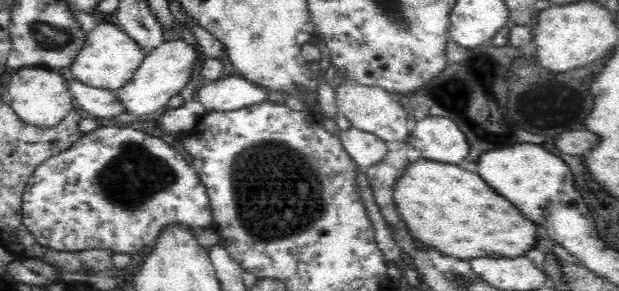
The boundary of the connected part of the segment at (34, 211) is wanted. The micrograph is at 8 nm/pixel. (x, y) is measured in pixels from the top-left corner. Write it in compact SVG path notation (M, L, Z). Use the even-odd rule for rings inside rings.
M103 126L92 132L84 133L84 136L78 138L78 142L72 144L71 148L64 152L60 152L58 156L52 156L32 173L28 179L28 186L22 198L21 215L23 223L27 226L30 234L41 244L50 250L68 252L80 252L90 249L108 249L114 253L127 253L134 255L144 245L150 245L152 241L160 236L160 230L164 230L168 224L185 224L190 227L198 227L206 229L212 224L212 211L209 207L209 197L206 187L202 184L202 180L197 172L184 159L184 156L171 148L169 144L142 132L142 130L134 130L134 128L118 128L118 126Z

